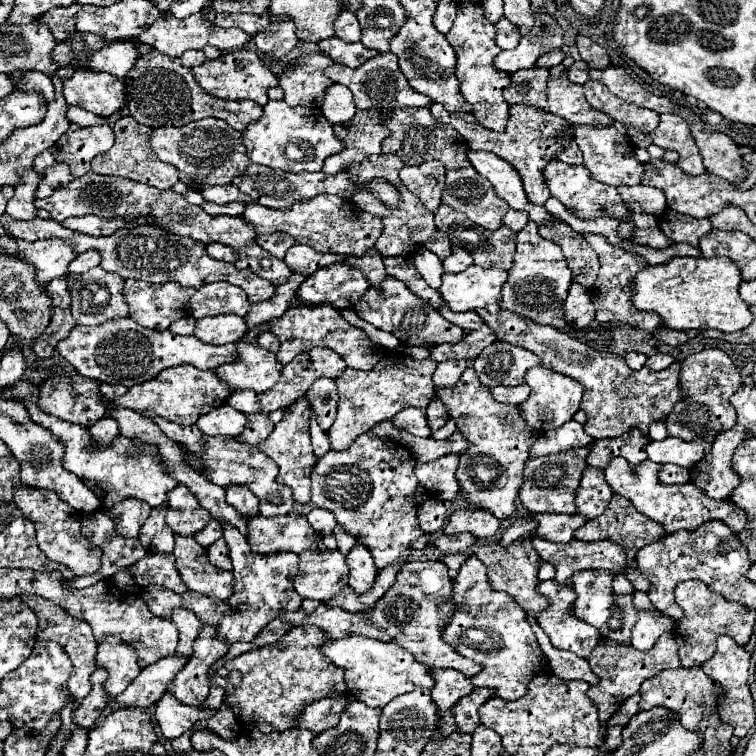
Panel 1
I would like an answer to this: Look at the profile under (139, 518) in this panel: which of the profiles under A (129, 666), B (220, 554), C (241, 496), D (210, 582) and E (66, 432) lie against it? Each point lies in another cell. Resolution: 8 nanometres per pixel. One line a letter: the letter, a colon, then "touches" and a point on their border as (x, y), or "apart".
A: apart
B: apart
C: apart
D: apart
E: touches (129, 497)

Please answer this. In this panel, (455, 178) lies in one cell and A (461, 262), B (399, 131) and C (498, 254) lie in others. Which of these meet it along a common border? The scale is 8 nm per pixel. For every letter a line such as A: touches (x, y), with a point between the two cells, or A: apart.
A: apart
B: touches (459, 168)
C: touches (470, 219)

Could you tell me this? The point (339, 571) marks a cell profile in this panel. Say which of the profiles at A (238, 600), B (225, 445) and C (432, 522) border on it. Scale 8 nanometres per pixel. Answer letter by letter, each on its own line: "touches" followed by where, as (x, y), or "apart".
A: touches (278, 553)
B: touches (275, 515)
C: apart

